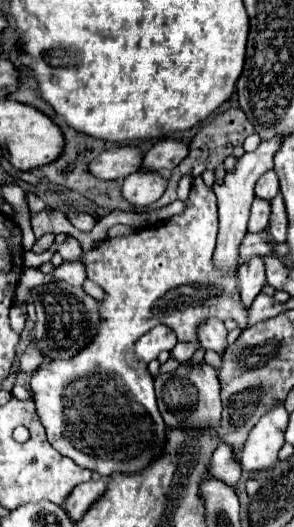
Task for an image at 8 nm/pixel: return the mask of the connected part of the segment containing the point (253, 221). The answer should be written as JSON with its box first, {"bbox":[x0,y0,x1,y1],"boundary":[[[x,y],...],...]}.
{"bbox":[249,198,271,232],"boundary":[[[255,198],[251,204],[251,218],[249,218],[249,232],[263,232],[269,224],[271,204],[269,200]]]}

